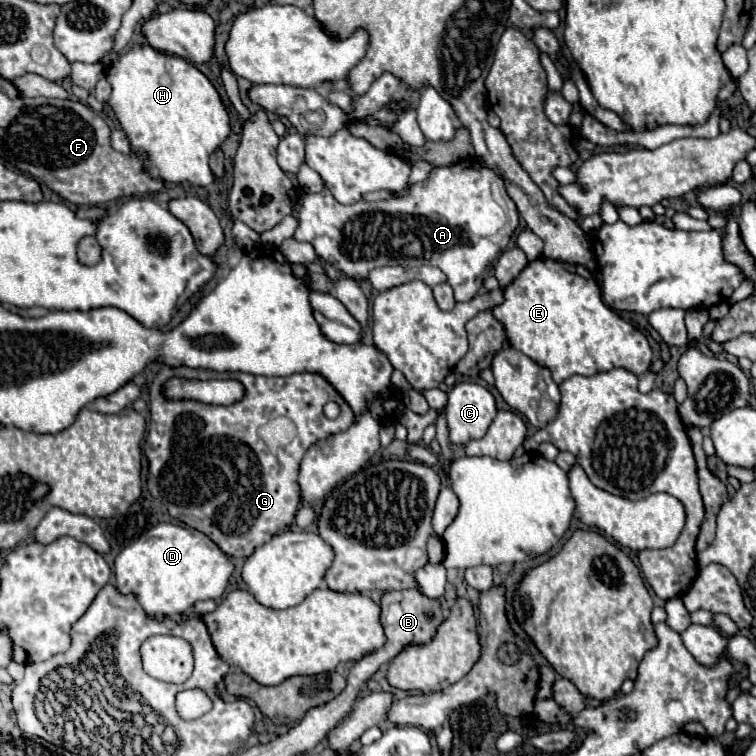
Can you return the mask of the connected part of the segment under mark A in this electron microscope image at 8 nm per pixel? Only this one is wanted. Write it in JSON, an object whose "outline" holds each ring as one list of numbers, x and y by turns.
{"outline":[[460,160,452,166,434,168,430,178,414,184,408,194,376,202,360,200,356,204,340,204,332,198,332,192,324,188,318,194,306,194,304,204,296,206,294,214,300,218,294,238,298,242,310,242,322,260,336,266,348,278,366,280,368,274,380,266,438,266,448,276,456,302,468,302,478,294,486,268,490,268,498,252,508,246,520,220,516,204,504,190,504,180,478,160]]}

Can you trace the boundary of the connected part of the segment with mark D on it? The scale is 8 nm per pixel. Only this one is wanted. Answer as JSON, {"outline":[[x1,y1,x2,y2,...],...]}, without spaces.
{"outline":[[164,522,164,524,150,528,138,542,126,546,116,556,116,560,114,560,114,580,116,580,114,586,120,594,136,594,136,600,140,602,140,606,144,608,144,612,150,618,164,620,164,618,170,618,174,614,184,614,198,600,220,598,226,592,232,570,234,570,234,566,232,566,230,558,208,536,204,536,198,530,194,532,190,528]]}

